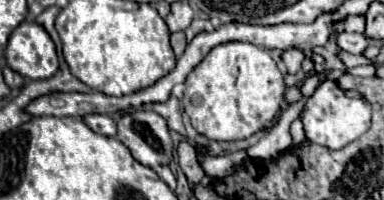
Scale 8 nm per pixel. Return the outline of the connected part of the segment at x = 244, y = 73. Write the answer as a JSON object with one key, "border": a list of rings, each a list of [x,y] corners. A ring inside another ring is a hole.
{"border":[[[223,43],[209,51],[209,55],[187,75],[183,93],[183,111],[191,119],[191,125],[211,141],[243,141],[263,129],[281,109],[285,99],[285,79],[271,55],[251,43]]]}

